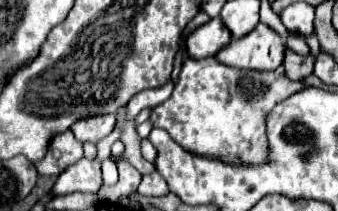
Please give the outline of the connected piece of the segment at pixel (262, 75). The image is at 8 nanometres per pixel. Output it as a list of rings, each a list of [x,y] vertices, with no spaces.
[[[188,58],[182,64],[172,96],[164,104],[152,108],[150,122],[154,128],[166,130],[180,146],[194,154],[222,156],[234,164],[256,164],[266,160],[256,154],[266,154],[268,150],[264,128],[266,112],[276,106],[276,102],[282,102],[302,88],[302,82],[290,82],[284,76],[282,66],[272,72],[250,72],[228,68],[216,58]]]

